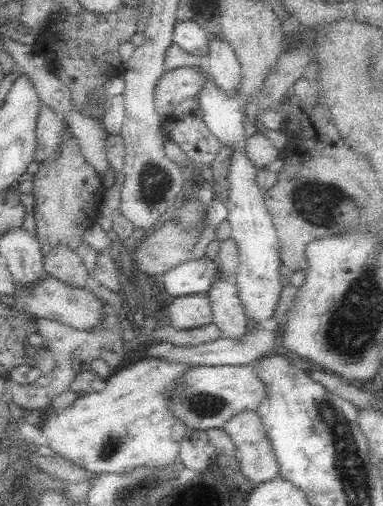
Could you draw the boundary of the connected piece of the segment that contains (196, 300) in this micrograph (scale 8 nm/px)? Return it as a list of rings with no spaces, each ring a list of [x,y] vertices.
[[[205,294],[175,298],[169,306],[171,325],[179,331],[189,331],[214,322],[210,299]]]

